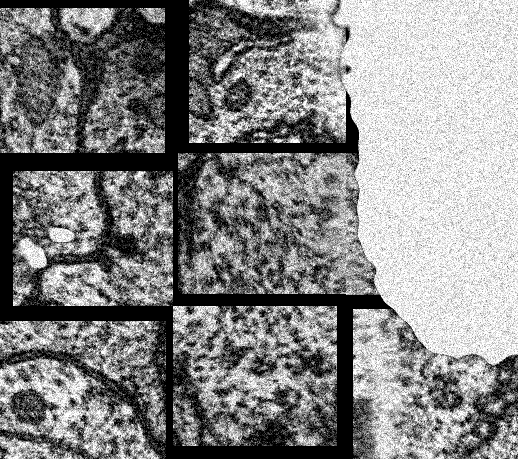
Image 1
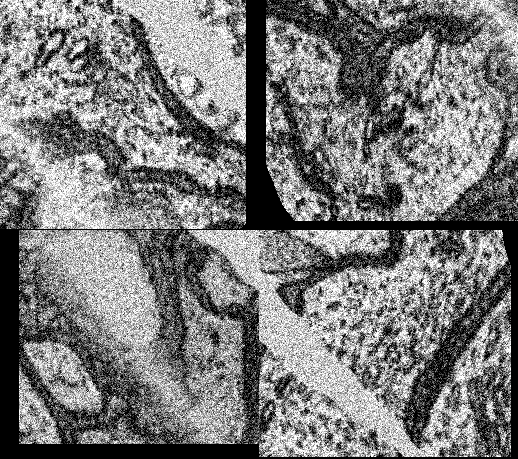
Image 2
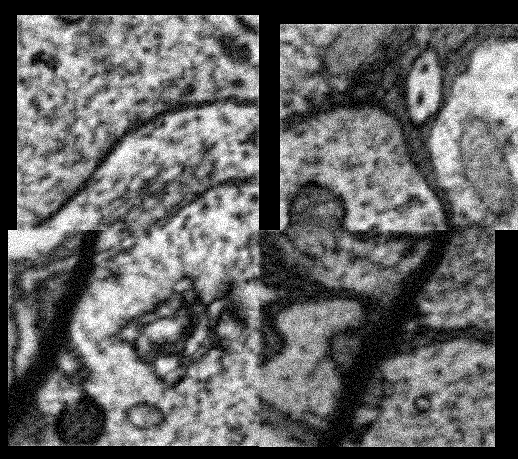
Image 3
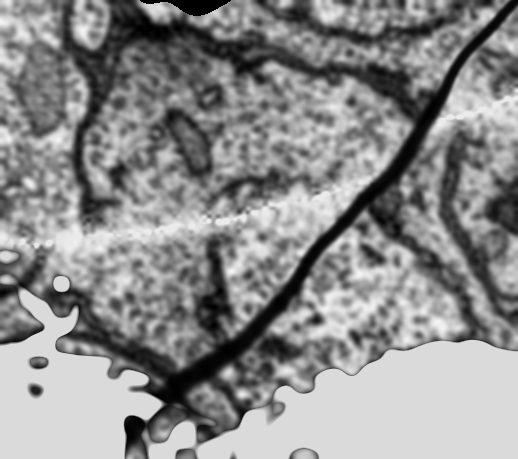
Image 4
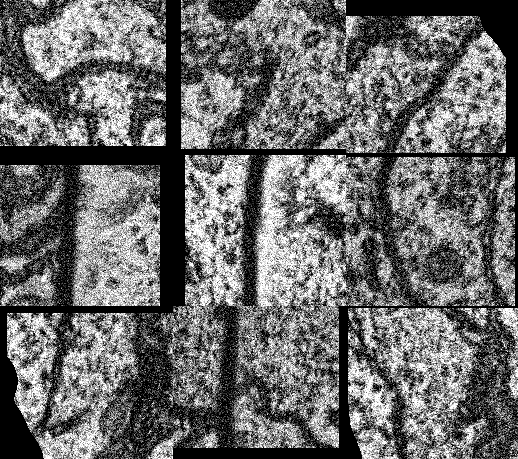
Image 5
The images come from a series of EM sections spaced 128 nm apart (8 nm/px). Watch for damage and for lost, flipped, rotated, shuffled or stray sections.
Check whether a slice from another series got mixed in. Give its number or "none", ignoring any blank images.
none

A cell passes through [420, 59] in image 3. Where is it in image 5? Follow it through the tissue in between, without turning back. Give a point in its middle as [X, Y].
[166, 457]

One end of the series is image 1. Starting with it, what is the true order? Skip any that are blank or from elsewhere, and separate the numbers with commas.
1, 4, 5, 3, 2

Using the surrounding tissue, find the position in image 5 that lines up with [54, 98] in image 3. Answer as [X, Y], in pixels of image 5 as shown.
[336, 233]

